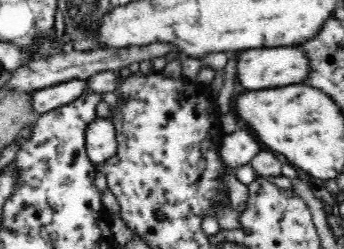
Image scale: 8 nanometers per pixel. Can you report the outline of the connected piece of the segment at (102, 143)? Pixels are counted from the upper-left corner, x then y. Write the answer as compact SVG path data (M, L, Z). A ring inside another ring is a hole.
M111 118L91 121L86 128L86 151L91 164L103 164L117 152L117 131Z

